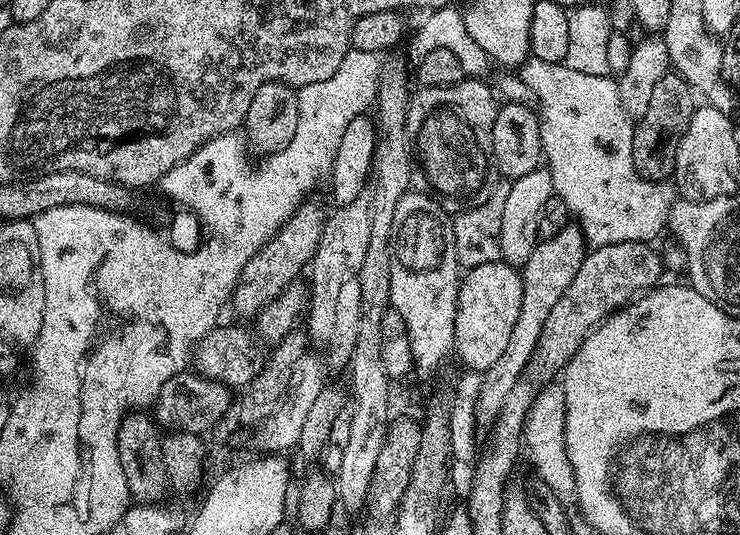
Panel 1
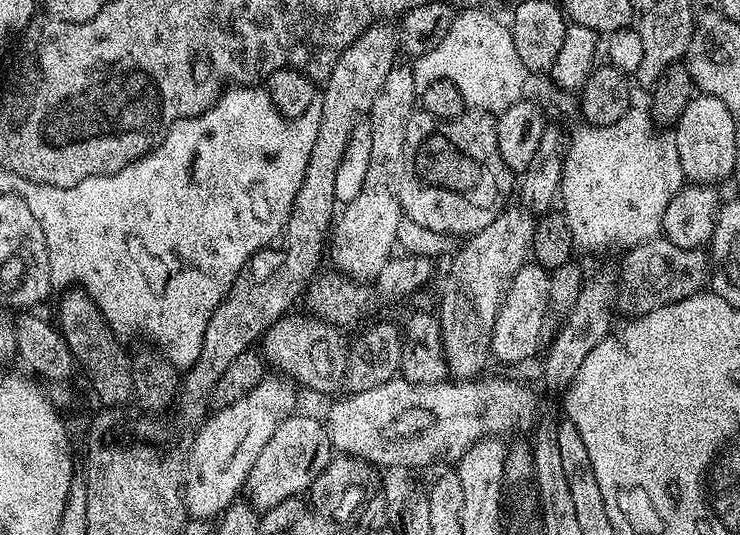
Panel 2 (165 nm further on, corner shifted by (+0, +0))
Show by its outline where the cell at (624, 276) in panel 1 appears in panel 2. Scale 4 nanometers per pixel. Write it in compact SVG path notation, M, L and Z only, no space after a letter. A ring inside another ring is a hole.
M663 238L644 240L640 244L631 245L627 249L624 261L620 264L620 276L618 272L618 287L614 292L614 304L617 309L625 312L625 317L635 318L645 316L659 308L665 308L684 298L695 296L709 283L710 280L710 256L704 248L683 248L674 246L674 242Z

